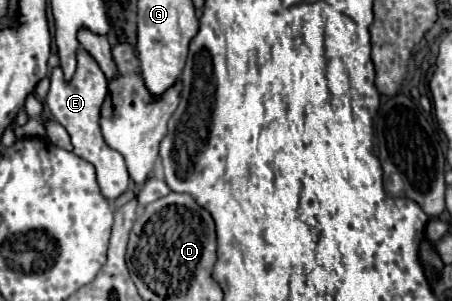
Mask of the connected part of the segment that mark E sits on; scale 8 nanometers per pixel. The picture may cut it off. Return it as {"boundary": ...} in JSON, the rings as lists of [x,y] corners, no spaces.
{"boundary":[[[81,49],[81,53],[77,53],[77,69],[75,69],[75,75],[71,77],[71,81],[63,79],[63,71],[59,67],[53,67],[49,77],[51,77],[51,87],[49,87],[49,93],[45,99],[49,111],[71,135],[71,143],[75,147],[73,153],[79,155],[81,159],[89,161],[91,165],[95,165],[97,183],[101,187],[101,193],[109,201],[115,201],[127,189],[129,175],[127,175],[123,157],[103,141],[103,135],[99,129],[99,111],[101,111],[101,105],[107,95],[107,77],[101,73],[101,67],[97,65],[97,61],[93,61],[93,57],[85,49]]]}

